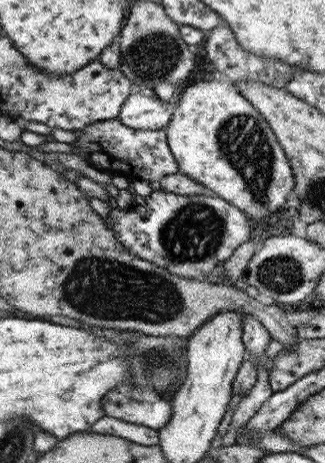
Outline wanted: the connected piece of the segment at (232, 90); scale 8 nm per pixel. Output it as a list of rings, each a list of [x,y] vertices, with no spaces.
[[[204,80],[192,83],[181,94],[180,101],[165,128],[167,143],[173,152],[179,172],[199,182],[212,195],[223,198],[232,206],[244,210],[252,220],[266,220],[284,209],[288,194],[293,192],[295,178],[273,130],[262,114],[240,94],[230,81]]]

